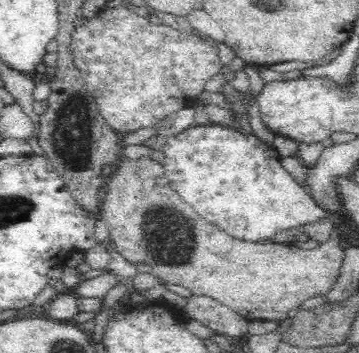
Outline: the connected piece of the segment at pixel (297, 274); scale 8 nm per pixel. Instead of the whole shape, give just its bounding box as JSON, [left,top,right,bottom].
[100,151,343,322]

